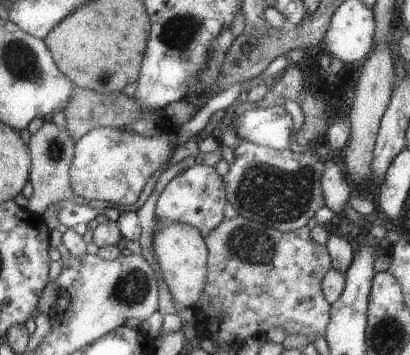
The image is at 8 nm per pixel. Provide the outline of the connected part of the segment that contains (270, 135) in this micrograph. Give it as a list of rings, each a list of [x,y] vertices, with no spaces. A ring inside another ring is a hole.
[[[283,105],[251,106],[241,114],[234,131],[239,139],[282,150],[288,147],[292,127]]]

